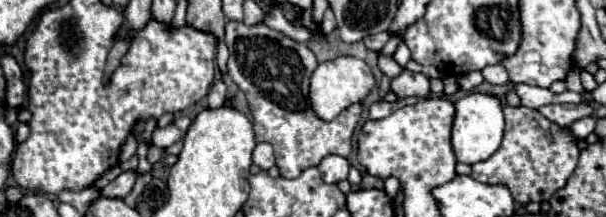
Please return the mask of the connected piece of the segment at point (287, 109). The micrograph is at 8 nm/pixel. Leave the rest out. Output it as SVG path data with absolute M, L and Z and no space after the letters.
M227 22L225 44L229 48L227 74L247 94L255 142L267 142L273 146L277 168L283 178L299 176L303 170L317 166L325 156L349 156L351 136L359 122L361 104L349 106L333 122L323 122L315 116L309 104L309 78L317 68L317 58L307 44L275 32L263 22L255 26Z

